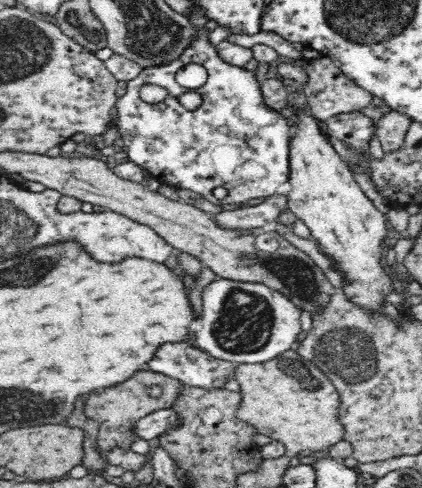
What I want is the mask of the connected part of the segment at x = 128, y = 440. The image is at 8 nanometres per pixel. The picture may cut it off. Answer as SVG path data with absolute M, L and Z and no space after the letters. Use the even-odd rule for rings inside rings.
M142 369L136 371L131 378L125 379L122 383L94 390L86 395L83 410L88 417L99 422L97 445L101 447L102 453L110 451L109 449L113 447L128 448L136 440L136 437L131 435L133 423L153 411L170 408L180 388L184 386L185 384L173 377ZM154 383L161 385L163 393L157 398L150 398L146 394L146 388Z

